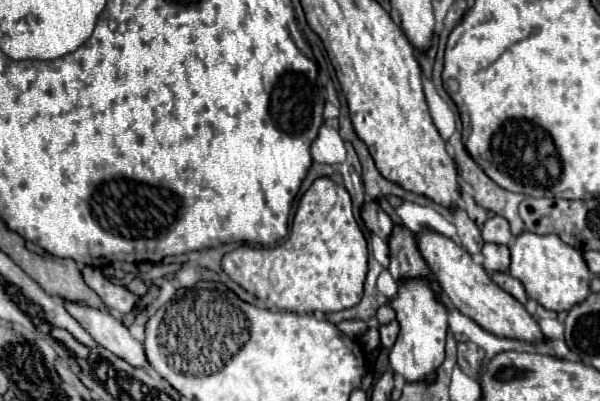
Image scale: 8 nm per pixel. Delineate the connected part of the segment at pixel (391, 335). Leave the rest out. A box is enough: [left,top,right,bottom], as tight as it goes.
[379,320,399,348]

